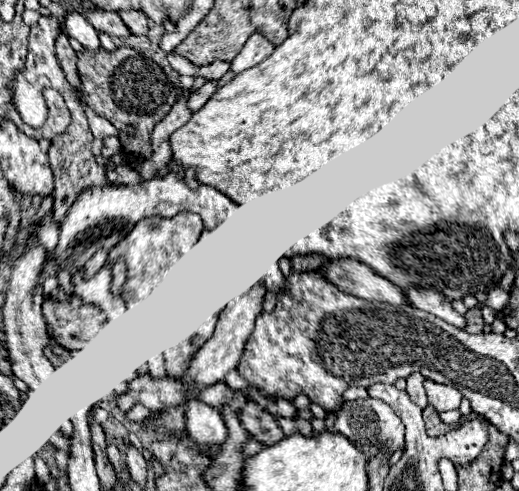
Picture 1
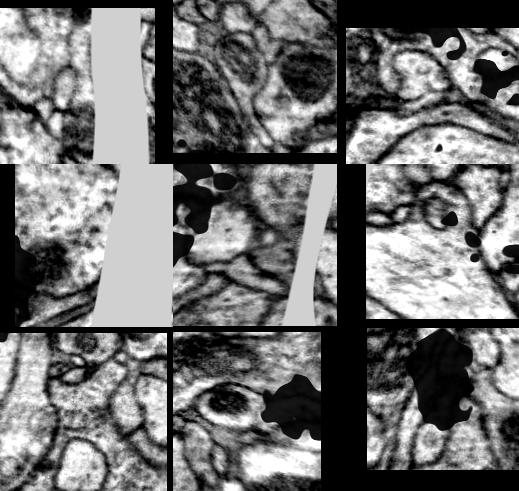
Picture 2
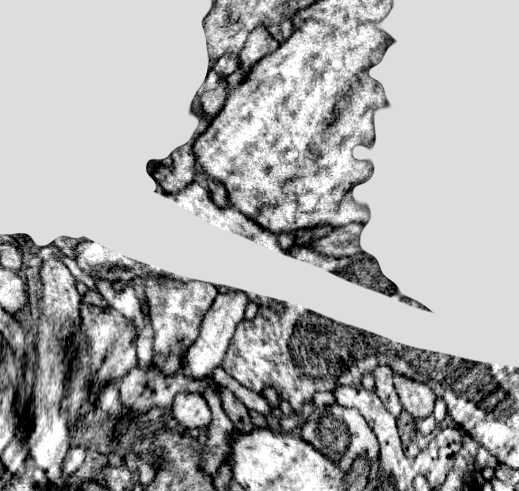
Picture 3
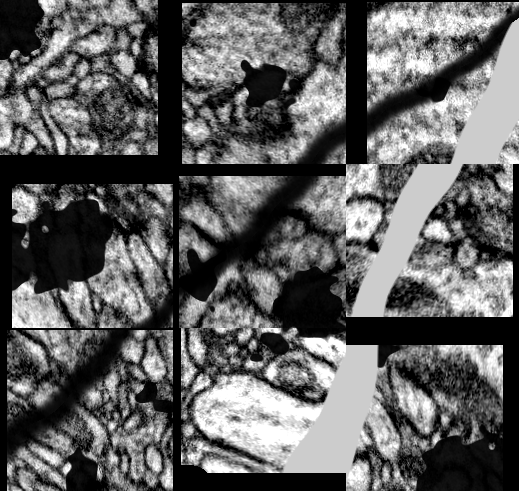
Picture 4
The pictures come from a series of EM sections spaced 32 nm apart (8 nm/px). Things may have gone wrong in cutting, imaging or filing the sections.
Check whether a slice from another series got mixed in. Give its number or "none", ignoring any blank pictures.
2

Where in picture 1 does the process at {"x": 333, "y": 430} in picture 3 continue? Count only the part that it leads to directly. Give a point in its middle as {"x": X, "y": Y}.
{"x": 371, "y": 424}

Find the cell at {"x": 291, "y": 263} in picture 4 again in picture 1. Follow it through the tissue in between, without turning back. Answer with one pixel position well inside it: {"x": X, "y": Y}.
{"x": 357, "y": 280}

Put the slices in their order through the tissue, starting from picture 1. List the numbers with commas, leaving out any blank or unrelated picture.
1, 3, 4

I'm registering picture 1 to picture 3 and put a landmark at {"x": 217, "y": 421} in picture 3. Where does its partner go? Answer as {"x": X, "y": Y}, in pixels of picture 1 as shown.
{"x": 233, "y": 436}

